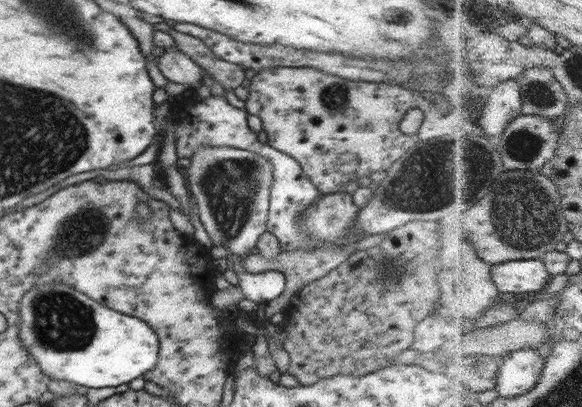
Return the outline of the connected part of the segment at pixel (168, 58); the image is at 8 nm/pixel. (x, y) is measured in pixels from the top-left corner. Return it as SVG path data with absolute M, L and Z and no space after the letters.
M175 45L165 48L159 68L168 80L184 84L189 89L194 88L197 82L207 81L205 70Z

